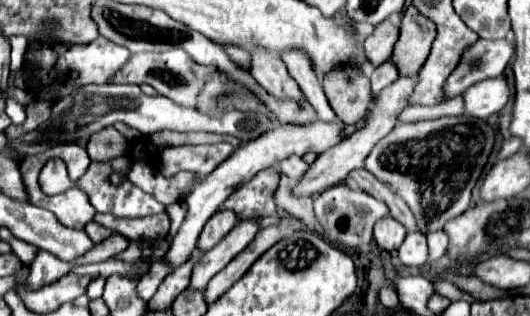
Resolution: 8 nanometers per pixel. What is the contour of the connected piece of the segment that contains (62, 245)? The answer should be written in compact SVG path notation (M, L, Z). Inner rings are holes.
M48 222L38 234L38 248L52 252L56 258L72 262L94 248L94 242L84 230L62 226L60 222Z

